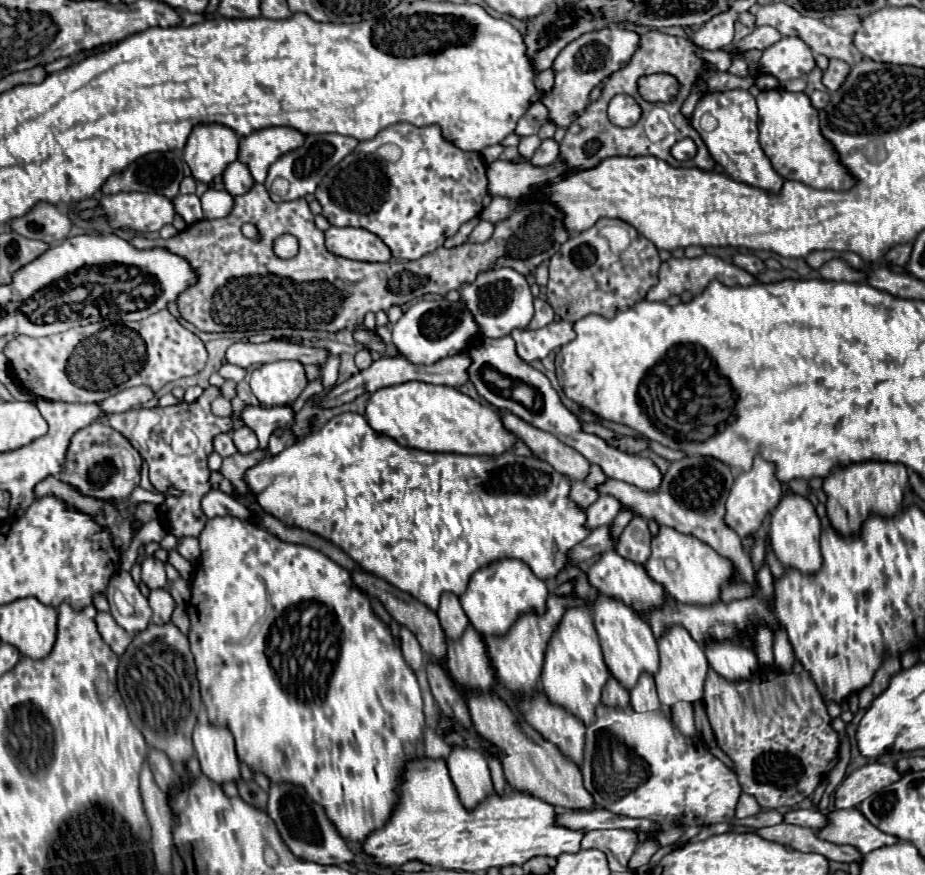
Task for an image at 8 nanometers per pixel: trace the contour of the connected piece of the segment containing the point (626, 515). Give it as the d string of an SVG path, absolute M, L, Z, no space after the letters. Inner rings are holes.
M621 511L621 513L613 519L613 523L611 523L611 539L613 539L613 541L617 541L617 537L623 533L625 525L627 525L633 517L635 517L635 515L633 515L631 511Z

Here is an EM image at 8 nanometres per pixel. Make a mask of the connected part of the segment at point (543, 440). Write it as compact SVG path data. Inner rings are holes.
M501 411L501 415L503 415L505 427L509 431L513 431L523 443L527 443L527 447L535 453L535 457L547 461L555 471L563 473L571 481L587 479L591 463L579 451L561 443L553 433L527 425L523 419L519 419L511 413Z

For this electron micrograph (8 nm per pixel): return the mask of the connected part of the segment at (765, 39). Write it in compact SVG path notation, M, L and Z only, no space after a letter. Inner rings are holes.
M761 25L761 27L755 27L747 37L743 37L735 47L743 49L743 51L749 51L749 49L767 49L771 47L773 43L777 43L781 39L781 33L777 29L771 29L769 25Z

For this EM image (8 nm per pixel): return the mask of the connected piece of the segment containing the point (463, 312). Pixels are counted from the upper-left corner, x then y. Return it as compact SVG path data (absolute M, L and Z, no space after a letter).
M447 299L437 301L417 301L409 307L407 313L393 325L393 345L407 361L415 365L433 365L443 357L457 355L467 349L469 341L479 333L467 307L457 301L449 303Z

